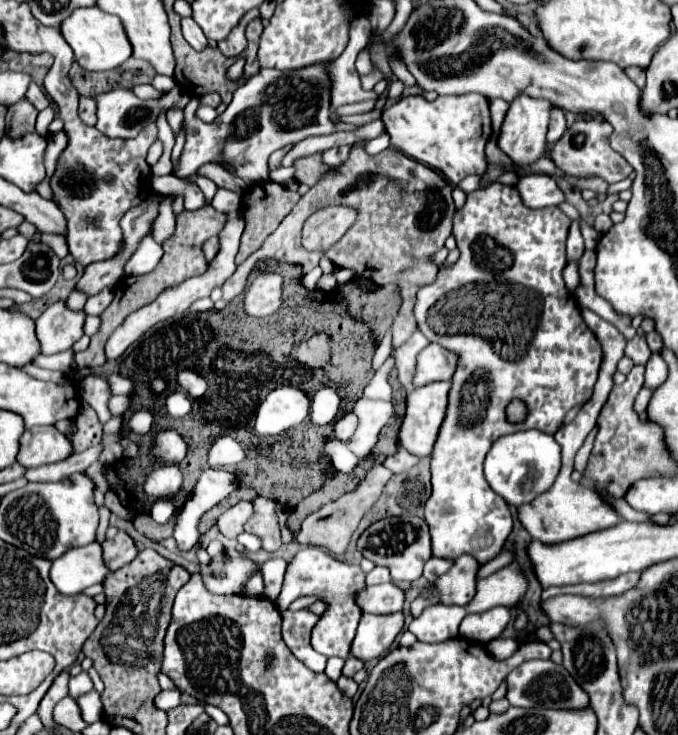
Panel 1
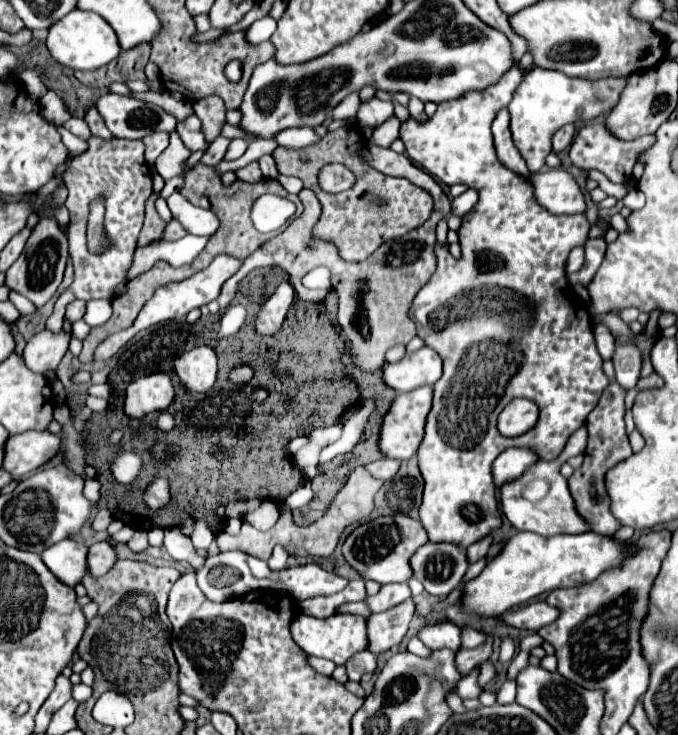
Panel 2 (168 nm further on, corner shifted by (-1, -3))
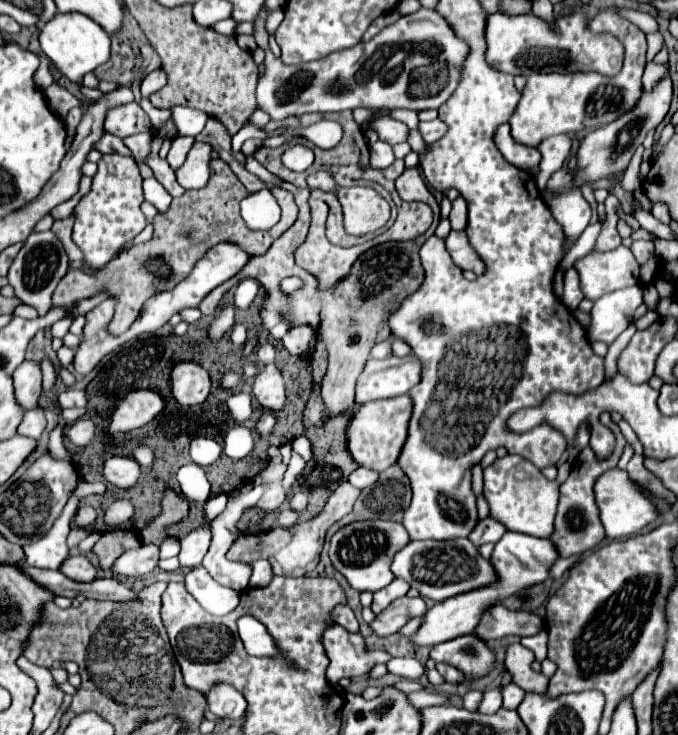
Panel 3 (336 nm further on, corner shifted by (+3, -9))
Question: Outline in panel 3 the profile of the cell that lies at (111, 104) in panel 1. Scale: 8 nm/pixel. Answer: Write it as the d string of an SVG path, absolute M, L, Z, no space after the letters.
M128 103L124 107L116 107L112 113L106 115L106 131L124 139L128 135L144 133L152 129L148 115L142 111L138 103Z

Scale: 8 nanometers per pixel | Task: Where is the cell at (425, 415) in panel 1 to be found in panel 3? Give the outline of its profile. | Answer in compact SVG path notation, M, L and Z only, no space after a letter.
M408 395L368 401L352 411L352 417L346 427L346 447L350 457L358 467L366 467L372 471L384 471L396 463L400 455L400 447L408 437L408 419L412 415L412 401Z

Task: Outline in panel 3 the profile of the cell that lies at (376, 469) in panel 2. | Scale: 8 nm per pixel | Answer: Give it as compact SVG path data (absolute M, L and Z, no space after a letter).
M358 467L358 469L354 469L354 471L350 473L348 483L354 485L354 487L358 487L358 489L364 489L364 487L370 487L370 485L376 481L376 475L378 475L378 473L374 473L374 471L370 471L370 469Z

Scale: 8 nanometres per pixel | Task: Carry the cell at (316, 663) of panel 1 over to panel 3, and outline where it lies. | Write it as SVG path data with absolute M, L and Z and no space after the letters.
M342 605L342 607L336 607L334 611L334 619L350 633L356 633L358 631L358 621L350 609L350 605Z

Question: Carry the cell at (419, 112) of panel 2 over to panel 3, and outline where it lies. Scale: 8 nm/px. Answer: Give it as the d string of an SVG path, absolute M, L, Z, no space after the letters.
M434 119L434 121L428 121L428 123L420 123L420 133L422 133L422 137L424 137L426 143L438 141L446 131L448 131L448 127L440 119Z

